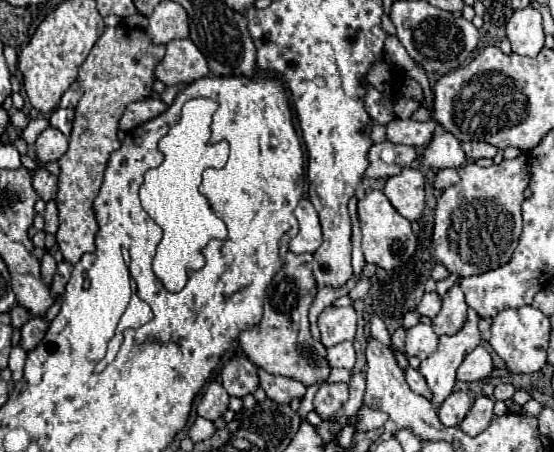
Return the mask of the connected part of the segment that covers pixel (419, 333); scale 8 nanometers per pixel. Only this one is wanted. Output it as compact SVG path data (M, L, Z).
M418 323L412 329L406 331L406 353L408 357L418 357L418 359L426 359L430 357L438 347L438 335L432 331L430 325Z

